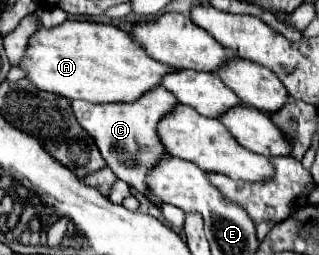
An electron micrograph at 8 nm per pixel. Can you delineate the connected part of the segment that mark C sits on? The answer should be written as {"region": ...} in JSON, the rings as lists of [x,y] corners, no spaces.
{"region":[[[157,86],[133,102],[91,104],[85,100],[73,100],[71,110],[77,122],[81,124],[81,128],[87,130],[91,138],[95,138],[95,144],[101,150],[113,174],[119,180],[133,186],[137,192],[145,194],[153,204],[161,206],[161,200],[155,200],[155,196],[145,188],[145,172],[149,170],[149,164],[157,160],[157,156],[165,154],[165,148],[161,148],[157,136],[157,120],[161,120],[161,116],[165,116],[175,104],[177,98],[171,92],[167,92],[163,86]]]}

